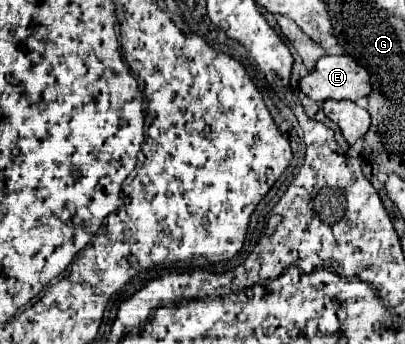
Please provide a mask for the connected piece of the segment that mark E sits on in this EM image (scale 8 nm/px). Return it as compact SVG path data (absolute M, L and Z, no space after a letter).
M322 56L308 76L300 78L300 90L316 100L356 100L370 94L370 76L350 56Z

